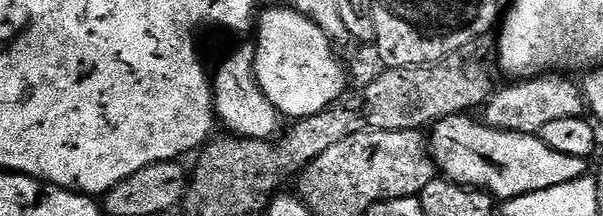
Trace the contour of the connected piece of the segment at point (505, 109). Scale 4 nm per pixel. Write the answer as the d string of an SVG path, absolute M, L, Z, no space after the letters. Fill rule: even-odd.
M544 74L529 80L508 83L508 88L500 87L482 109L482 119L491 128L533 136L548 122L557 122L560 118L582 117L585 105L580 85L563 76L566 75Z

